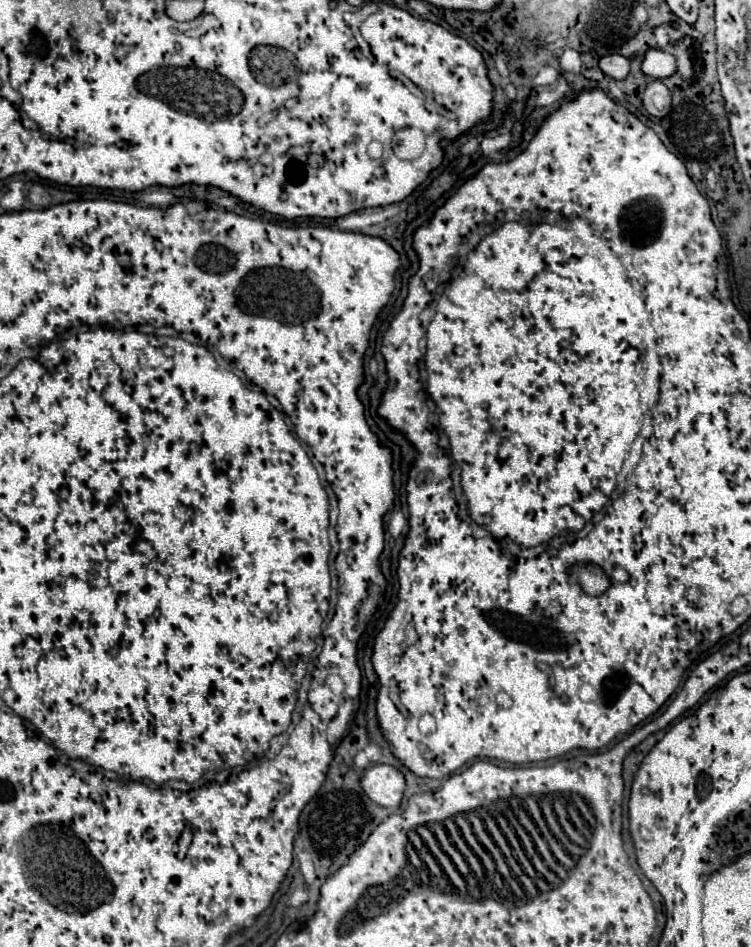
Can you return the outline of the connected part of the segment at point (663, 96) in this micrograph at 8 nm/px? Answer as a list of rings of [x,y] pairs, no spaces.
[[[652,81],[643,93],[643,107],[650,116],[664,118],[671,109],[671,91],[661,81]]]

